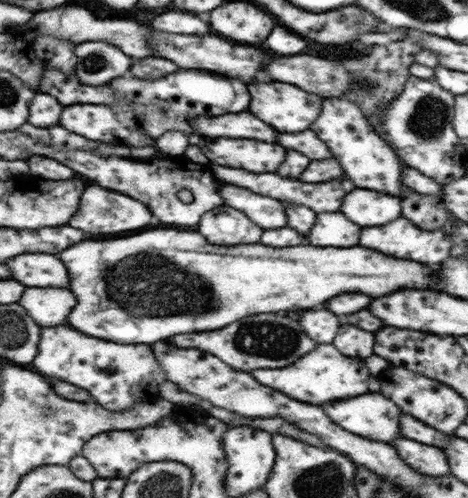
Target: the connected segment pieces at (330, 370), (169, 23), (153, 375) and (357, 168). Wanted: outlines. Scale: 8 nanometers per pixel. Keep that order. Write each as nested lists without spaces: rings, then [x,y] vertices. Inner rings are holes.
[[[320,344],[306,356],[302,356],[296,364],[290,364],[288,368],[276,368],[276,370],[254,370],[250,372],[258,382],[264,386],[270,386],[274,390],[282,390],[282,394],[290,394],[290,398],[298,398],[298,402],[310,402],[316,406],[322,406],[328,400],[342,400],[342,398],[354,398],[358,394],[368,393],[368,368],[358,358],[348,358],[340,354],[332,344]]]
[[[166,12],[152,20],[150,24],[154,30],[170,32],[170,34],[196,34],[202,36],[206,30],[210,32],[210,26],[206,28],[206,22],[202,22],[198,16],[188,12]]]
[[[68,324],[43,328],[40,349],[32,362],[34,370],[86,390],[92,394],[93,401],[114,412],[128,410],[140,402],[154,403],[161,399],[160,390],[168,378],[162,366],[156,362],[150,346],[106,342],[105,339],[93,338],[72,328]]]
[[[326,98],[326,110],[322,118],[314,122],[314,132],[320,140],[334,150],[334,156],[340,158],[340,164],[352,182],[358,182],[358,188],[382,190],[386,194],[400,196],[400,159],[388,142],[378,134],[370,124],[368,117],[356,102],[342,98]]]

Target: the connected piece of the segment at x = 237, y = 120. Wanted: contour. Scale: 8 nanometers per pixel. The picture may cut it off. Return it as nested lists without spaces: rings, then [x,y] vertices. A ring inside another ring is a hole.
[[[250,112],[242,114],[226,114],[222,118],[190,118],[194,122],[194,132],[210,138],[222,138],[222,136],[234,136],[234,138],[258,138],[262,142],[274,142],[276,132],[252,116]]]

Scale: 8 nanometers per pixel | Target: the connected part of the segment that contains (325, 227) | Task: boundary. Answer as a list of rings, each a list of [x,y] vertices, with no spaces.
[[[326,212],[316,216],[316,226],[310,230],[310,244],[312,246],[354,246],[358,244],[360,228],[346,220],[342,214]]]

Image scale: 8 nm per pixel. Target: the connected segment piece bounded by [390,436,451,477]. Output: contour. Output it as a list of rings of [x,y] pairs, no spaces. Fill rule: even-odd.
[[[406,437],[392,440],[390,445],[398,451],[402,460],[420,474],[443,477],[450,476],[446,453],[441,448]]]

